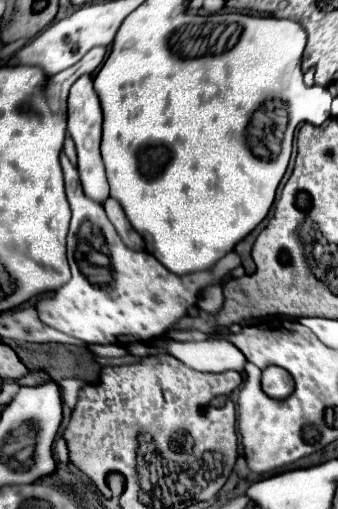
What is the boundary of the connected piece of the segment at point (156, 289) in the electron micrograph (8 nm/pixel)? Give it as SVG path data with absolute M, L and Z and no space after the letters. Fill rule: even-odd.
M60 154L64 172L66 196L72 210L70 234L68 234L68 262L72 278L50 298L42 298L36 304L38 316L44 324L78 338L86 344L128 344L128 342L152 342L150 338L164 336L186 310L198 302L204 286L222 282L232 268L240 264L240 256L230 252L210 272L194 272L176 276L168 272L152 254L134 252L124 246L114 226L106 218L102 204L84 196L78 170L68 162L66 154ZM192 292L192 296L190 296Z

